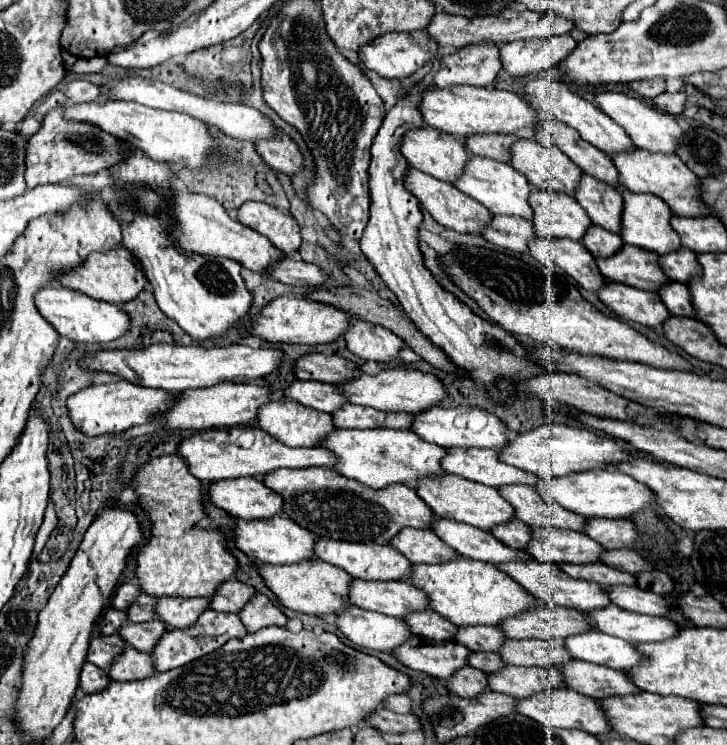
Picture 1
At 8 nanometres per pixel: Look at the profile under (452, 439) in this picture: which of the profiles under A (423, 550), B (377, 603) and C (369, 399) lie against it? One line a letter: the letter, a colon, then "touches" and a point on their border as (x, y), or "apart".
A: apart
B: apart
C: touches (428, 408)

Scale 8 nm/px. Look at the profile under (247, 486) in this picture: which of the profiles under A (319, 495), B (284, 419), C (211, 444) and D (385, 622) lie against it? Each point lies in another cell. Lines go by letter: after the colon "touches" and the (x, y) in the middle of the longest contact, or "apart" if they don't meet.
A: touches (275, 492)
B: apart
C: touches (236, 478)
D: apart

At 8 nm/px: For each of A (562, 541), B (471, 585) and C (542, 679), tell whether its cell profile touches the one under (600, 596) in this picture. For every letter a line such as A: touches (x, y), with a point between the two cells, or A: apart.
A: touches (546, 562)
B: touches (519, 584)
C: apart

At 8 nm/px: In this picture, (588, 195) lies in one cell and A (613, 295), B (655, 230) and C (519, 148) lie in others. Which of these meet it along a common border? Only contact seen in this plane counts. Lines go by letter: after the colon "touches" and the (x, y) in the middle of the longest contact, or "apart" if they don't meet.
A: apart
B: touches (621, 211)
C: touches (576, 184)

